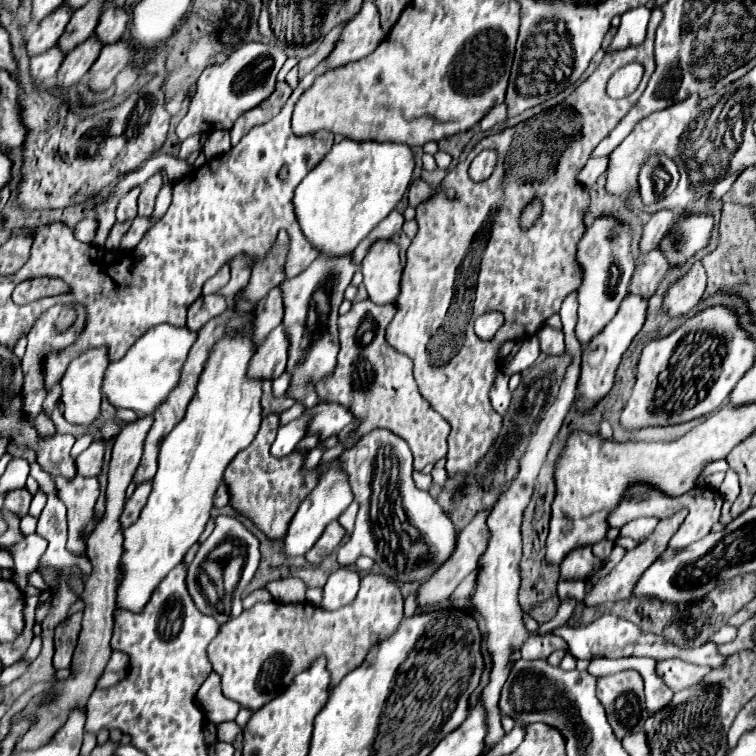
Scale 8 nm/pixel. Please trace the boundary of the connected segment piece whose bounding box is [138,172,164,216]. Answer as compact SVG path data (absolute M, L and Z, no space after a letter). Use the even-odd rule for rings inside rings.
M154 174L146 180L146 184L142 186L142 192L138 196L138 216L150 216L154 212L154 200L162 188L162 174Z

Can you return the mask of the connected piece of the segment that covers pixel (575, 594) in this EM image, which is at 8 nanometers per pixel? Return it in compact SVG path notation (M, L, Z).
M560 582L558 584L558 596L560 600L566 600L566 598L574 598L576 602L582 602L584 600L584 582Z

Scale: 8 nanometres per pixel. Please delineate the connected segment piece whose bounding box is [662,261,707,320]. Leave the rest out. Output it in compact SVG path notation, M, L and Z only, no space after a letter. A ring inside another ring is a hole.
M700 261L695 262L690 271L684 272L664 294L662 308L668 318L686 316L702 299L707 286L707 275Z

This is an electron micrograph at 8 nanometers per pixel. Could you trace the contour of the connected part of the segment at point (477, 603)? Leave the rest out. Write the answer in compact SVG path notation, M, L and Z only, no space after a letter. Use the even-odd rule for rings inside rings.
M570 292L564 298L564 304L560 308L560 318L564 324L564 336L566 336L566 352L572 356L572 364L566 368L560 392L556 402L548 408L546 416L538 422L538 430L530 440L530 446L524 454L524 458L520 460L520 474L518 478L512 482L512 488L506 490L498 504L492 508L490 516L488 516L488 546L484 550L484 554L480 556L480 570L478 570L478 578L476 578L476 586L474 586L474 596L470 598L470 604L474 604L474 608L482 614L484 622L486 622L486 646L488 646L488 654L492 658L492 670L490 670L490 680L484 686L484 690L480 692L478 700L484 704L486 710L486 738L484 738L484 752L492 748L492 744L496 744L496 740L500 740L500 736L504 736L502 724L500 724L500 710L498 710L498 700L500 700L500 690L510 674L512 668L511 655L514 650L520 650L522 644L528 640L530 632L522 620L522 608L518 602L518 590L520 590L520 556L522 556L522 540L520 540L520 524L522 524L522 512L528 506L528 500L532 496L532 488L534 488L534 480L540 472L540 466L546 458L546 452L552 444L552 440L556 438L564 416L568 414L574 398L576 398L576 384L578 384L578 376L580 376L580 356L582 356L582 346L574 336L574 326L576 326L576 292Z

